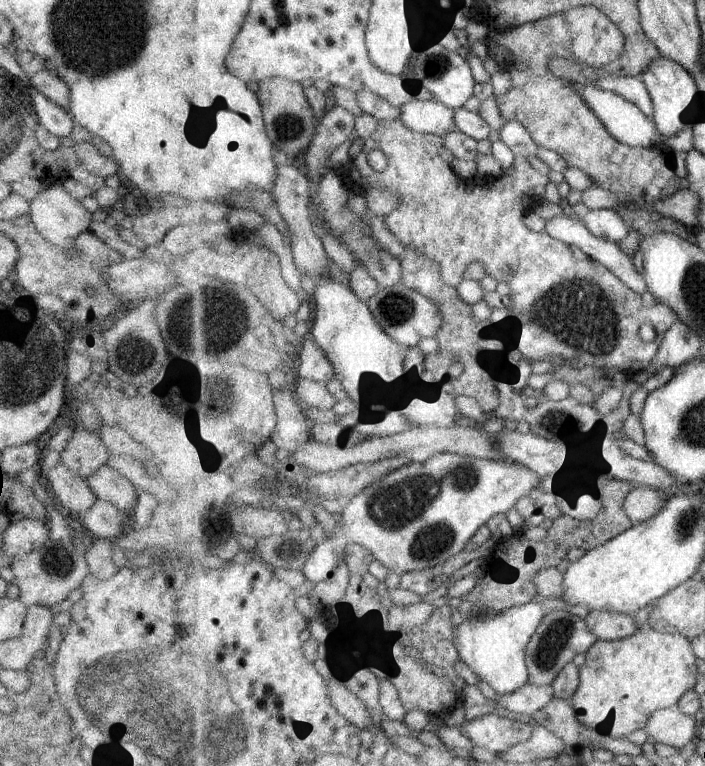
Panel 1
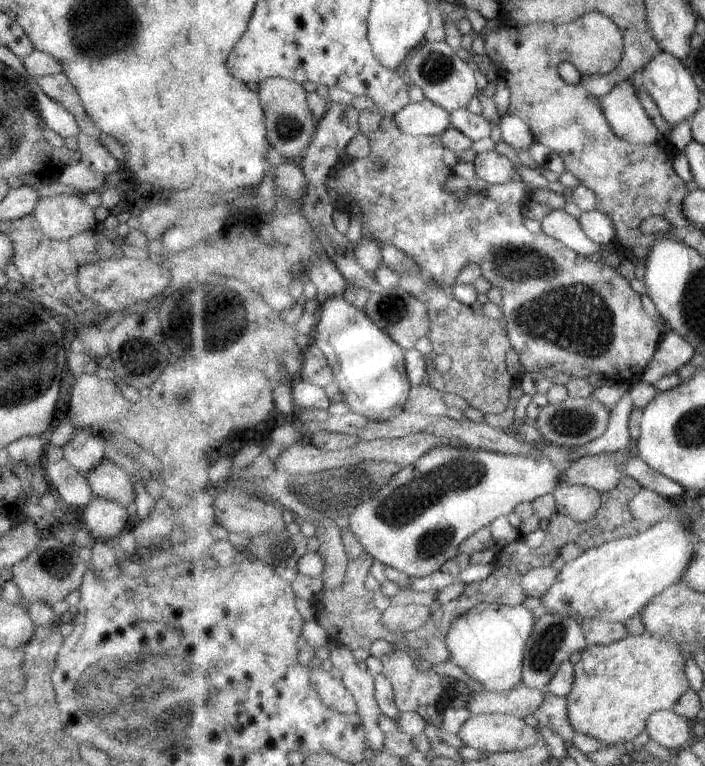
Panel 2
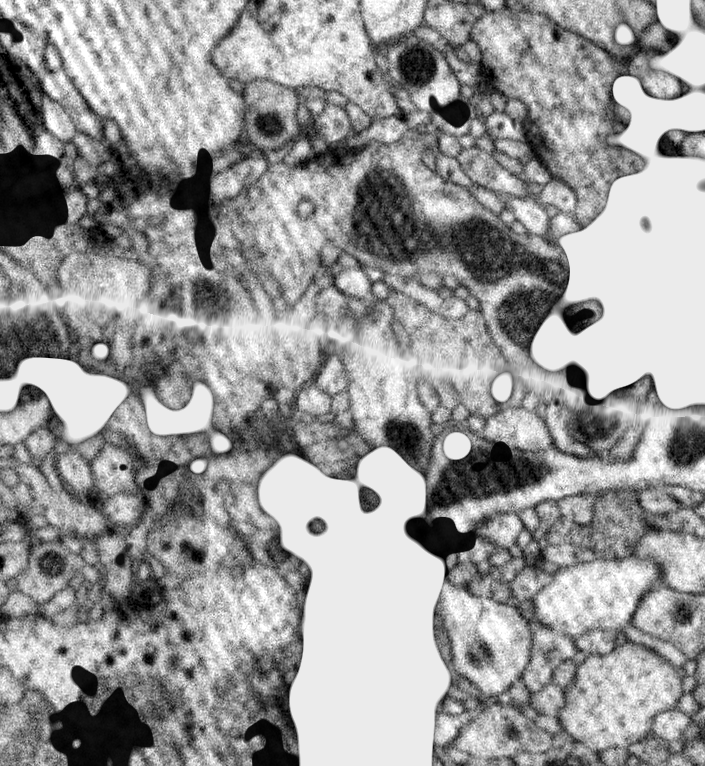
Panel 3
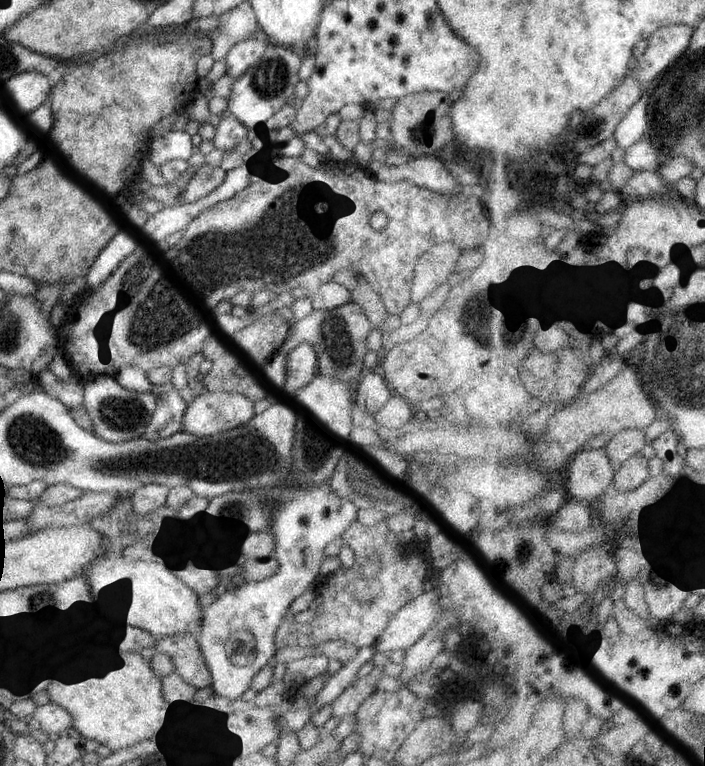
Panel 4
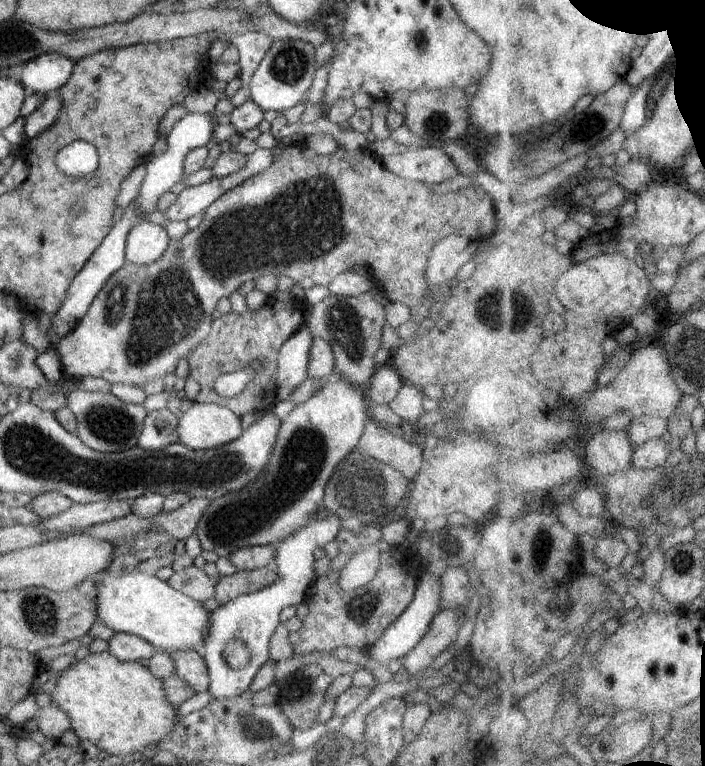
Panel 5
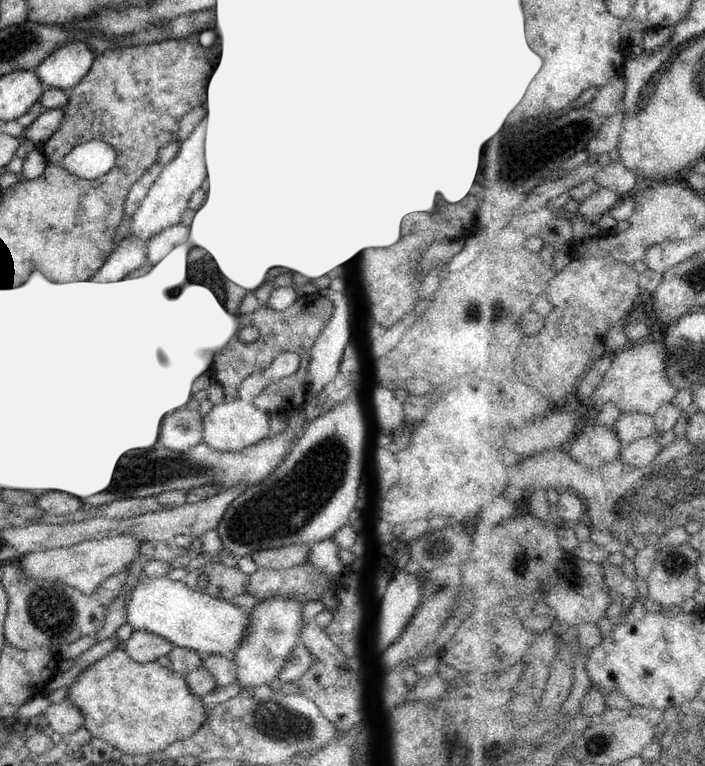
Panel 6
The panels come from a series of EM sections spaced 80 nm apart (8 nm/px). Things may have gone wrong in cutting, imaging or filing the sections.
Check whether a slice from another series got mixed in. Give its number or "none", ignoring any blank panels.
none

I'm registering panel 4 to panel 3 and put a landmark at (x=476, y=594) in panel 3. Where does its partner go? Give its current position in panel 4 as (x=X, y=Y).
(x=245, y=586)

